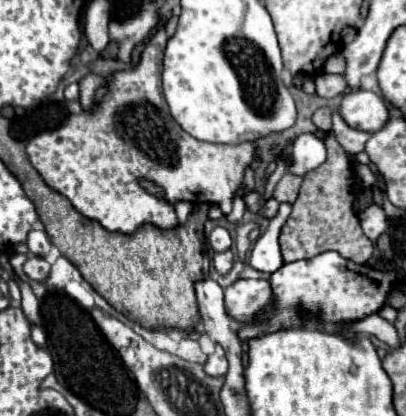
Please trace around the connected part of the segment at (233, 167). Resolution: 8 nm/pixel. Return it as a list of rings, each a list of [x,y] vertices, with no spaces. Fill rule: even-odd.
[[[158,29],[158,31],[152,35],[152,39],[146,43],[146,49],[142,51],[140,63],[138,63],[132,71],[120,71],[120,73],[116,73],[114,77],[102,77],[102,75],[92,75],[92,73],[86,75],[86,77],[82,79],[82,83],[80,83],[82,109],[84,109],[84,111],[82,111],[80,115],[70,115],[70,117],[66,119],[66,123],[64,123],[62,127],[54,129],[54,131],[42,131],[42,133],[34,135],[34,137],[28,141],[28,147],[26,147],[26,153],[28,153],[30,161],[32,161],[32,165],[36,167],[36,171],[42,175],[42,179],[44,179],[54,191],[66,195],[66,197],[70,199],[70,203],[76,207],[76,211],[80,211],[80,213],[82,213],[84,217],[88,217],[88,219],[98,221],[98,223],[100,223],[104,229],[108,229],[108,231],[122,231],[122,233],[130,235],[130,233],[134,233],[142,223],[152,223],[152,225],[162,227],[162,229],[174,228],[179,224],[173,214],[174,203],[178,203],[178,201],[190,201],[190,203],[218,203],[218,205],[220,205],[220,211],[226,216],[230,213],[230,205],[232,205],[234,191],[236,191],[238,187],[242,187],[244,169],[246,169],[246,167],[252,163],[252,159],[254,159],[254,145],[252,145],[250,141],[244,141],[244,143],[238,143],[238,145],[220,145],[220,143],[198,141],[198,139],[194,139],[192,135],[188,135],[184,129],[180,129],[180,125],[172,119],[172,115],[170,115],[170,111],[168,111],[168,105],[166,105],[166,99],[164,99],[164,93],[162,93],[162,57],[164,57],[166,41],[168,41],[166,31],[164,31],[164,29]],[[104,83],[108,83],[110,91],[108,91],[108,95],[102,99],[102,103],[94,105],[94,91],[96,91],[96,87],[100,87],[100,85],[104,85]],[[140,179],[146,179],[146,181],[156,183],[156,185],[162,189],[162,197],[156,197],[154,193],[148,193],[144,187],[140,187],[140,183],[138,183]]]

